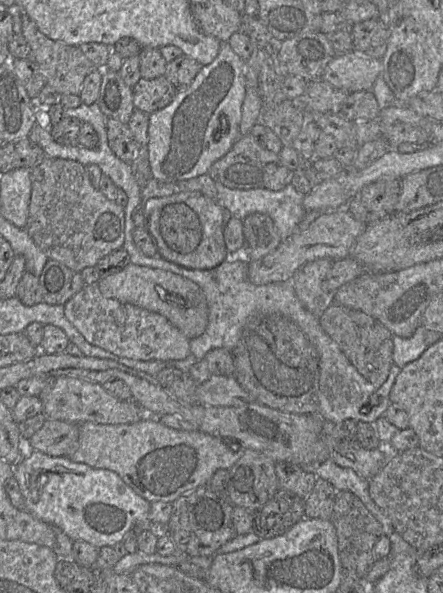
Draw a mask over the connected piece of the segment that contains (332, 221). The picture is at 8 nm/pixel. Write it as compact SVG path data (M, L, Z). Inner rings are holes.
M346 209L322 212L306 229L298 229L279 243L269 254L248 261L248 279L255 285L275 282L291 282L297 270L304 264L317 260L336 261L350 257L357 238L367 224L355 219Z

